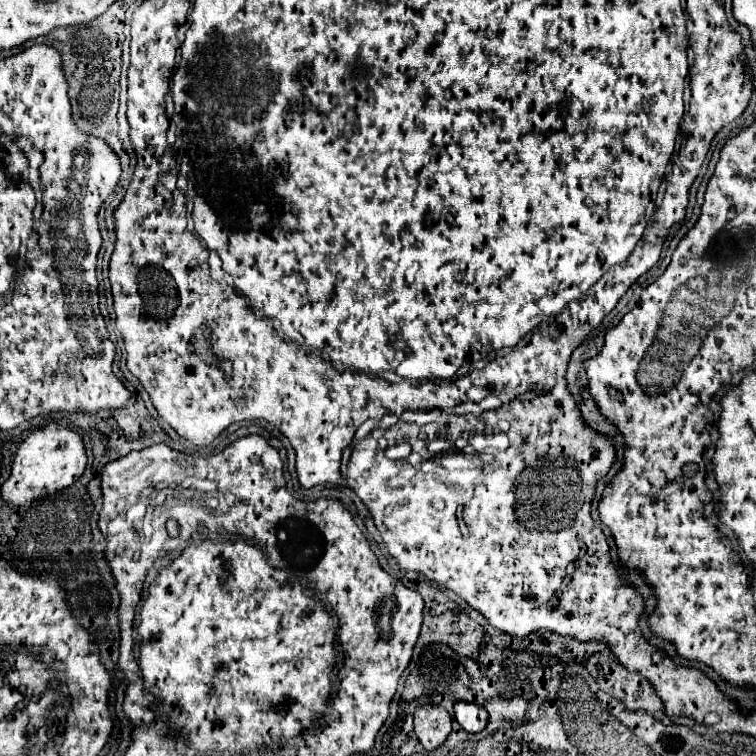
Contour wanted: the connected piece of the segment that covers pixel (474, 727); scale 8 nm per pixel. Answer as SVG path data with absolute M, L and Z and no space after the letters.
M457 703L455 705L455 719L467 733L477 735L487 727L489 715L483 707L477 707L471 703Z

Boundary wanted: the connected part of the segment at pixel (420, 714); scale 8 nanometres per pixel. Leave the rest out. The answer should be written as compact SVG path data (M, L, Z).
M419 707L415 711L415 733L427 751L435 751L451 733L451 715L441 707Z

